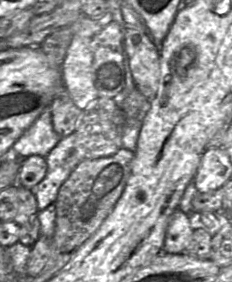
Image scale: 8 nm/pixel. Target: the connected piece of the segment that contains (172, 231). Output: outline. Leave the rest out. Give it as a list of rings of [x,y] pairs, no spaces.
[[[177,209],[172,214],[166,231],[163,252],[169,254],[181,254],[188,248],[194,229],[200,227],[197,222],[197,214],[186,214]]]

